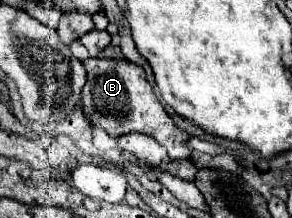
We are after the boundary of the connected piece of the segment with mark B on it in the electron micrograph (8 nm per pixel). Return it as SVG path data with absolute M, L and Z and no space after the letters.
M88 58L84 62L84 68L88 82L82 88L82 104L86 118L94 126L104 128L110 136L122 136L128 132L148 134L158 140L158 144L168 148L170 160L190 156L190 150L184 144L190 136L182 132L166 114L164 106L152 92L152 86L148 84L142 66L132 64L126 58Z

